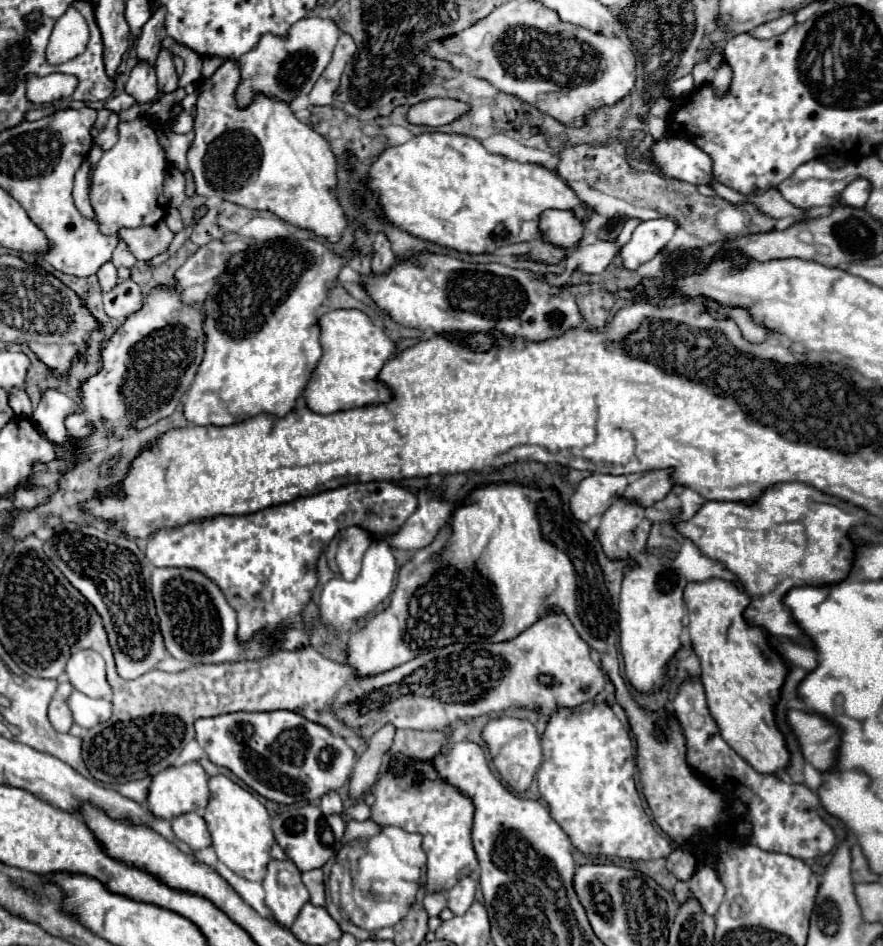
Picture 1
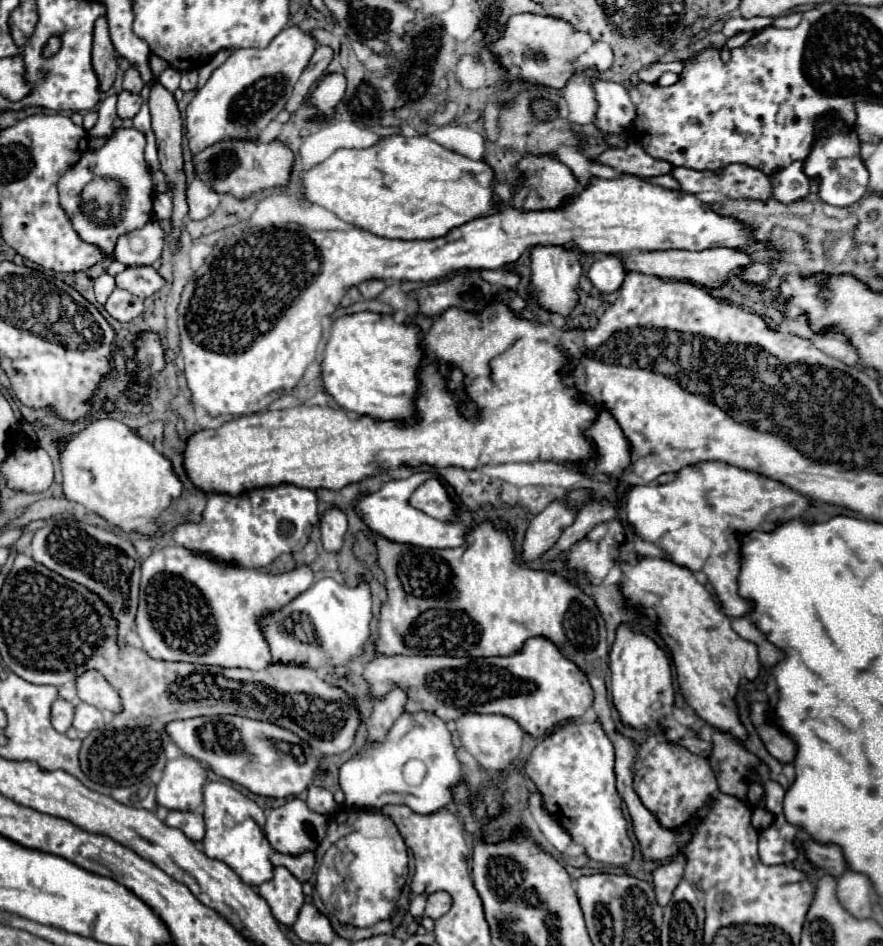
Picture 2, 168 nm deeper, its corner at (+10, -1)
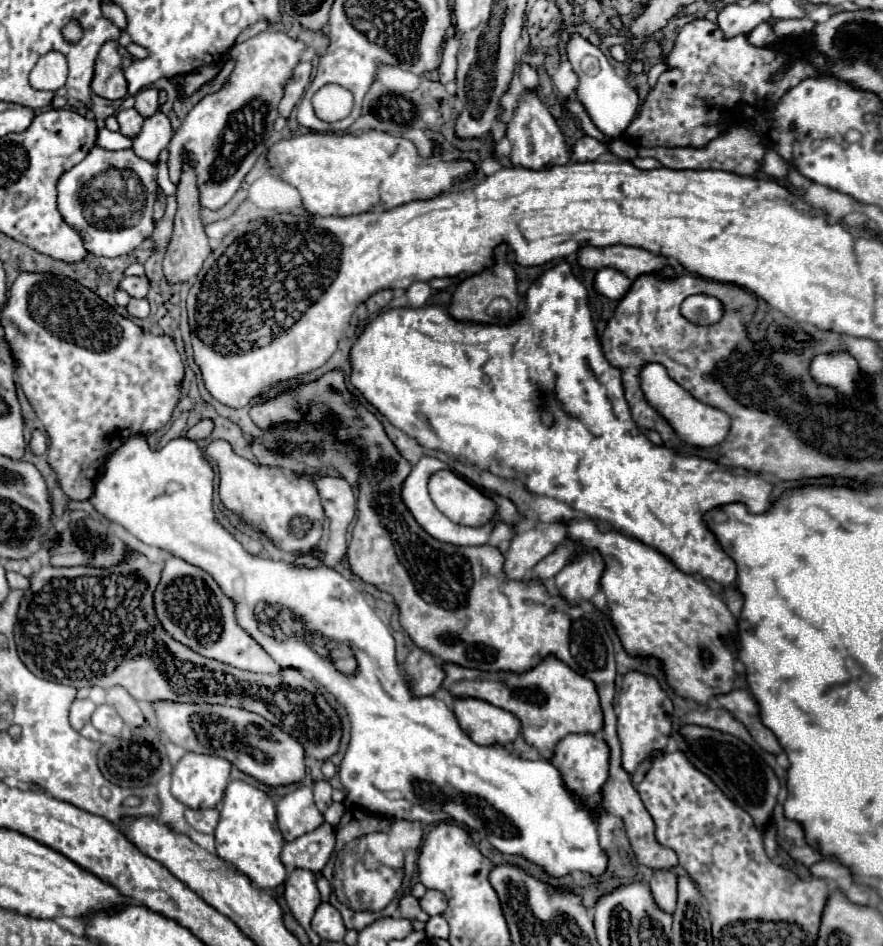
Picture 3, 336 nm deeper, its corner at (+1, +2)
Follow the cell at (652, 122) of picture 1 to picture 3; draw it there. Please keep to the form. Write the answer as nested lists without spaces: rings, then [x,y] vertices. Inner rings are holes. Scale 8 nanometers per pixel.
[[[572,35],[572,41],[568,43],[568,59],[580,77],[576,97],[588,109],[588,115],[592,117],[594,125],[608,137],[622,137],[640,105],[638,93],[628,85],[628,81],[624,77],[620,77],[614,71],[614,67],[606,59],[606,55],[596,45],[582,39],[580,35]]]

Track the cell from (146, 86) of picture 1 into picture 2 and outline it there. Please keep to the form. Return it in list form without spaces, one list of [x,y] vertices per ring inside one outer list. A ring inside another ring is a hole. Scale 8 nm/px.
[[[123,90],[123,92],[119,94],[119,102],[117,102],[117,116],[119,116],[121,120],[133,118],[133,116],[139,112],[141,102],[143,102],[141,96],[135,96],[135,94]]]

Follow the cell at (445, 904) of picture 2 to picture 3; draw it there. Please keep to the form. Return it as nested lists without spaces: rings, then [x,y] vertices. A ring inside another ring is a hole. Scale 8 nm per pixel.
[[[426,891],[426,895],[420,899],[420,907],[428,915],[440,915],[448,909],[448,899],[442,891]]]

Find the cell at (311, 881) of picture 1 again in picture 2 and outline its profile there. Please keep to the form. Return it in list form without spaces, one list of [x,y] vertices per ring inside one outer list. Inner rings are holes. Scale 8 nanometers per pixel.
[[[307,850],[307,852],[301,852],[297,856],[273,852],[271,864],[273,866],[285,866],[299,882],[307,882],[313,874],[313,868],[315,868],[315,852]]]

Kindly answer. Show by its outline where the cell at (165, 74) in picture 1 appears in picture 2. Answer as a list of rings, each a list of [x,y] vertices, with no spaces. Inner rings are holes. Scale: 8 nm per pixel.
[[[159,82],[153,84],[151,88],[151,96],[149,96],[149,108],[151,108],[151,126],[153,126],[153,134],[157,138],[157,148],[159,148],[159,162],[161,162],[161,170],[167,176],[167,186],[169,186],[169,194],[173,198],[173,214],[171,214],[171,238],[177,242],[181,238],[183,232],[183,220],[187,218],[189,206],[187,206],[187,178],[185,178],[185,170],[183,170],[183,152],[181,152],[181,140],[183,140],[183,122],[177,110],[177,102],[173,98],[171,92],[167,92]]]

